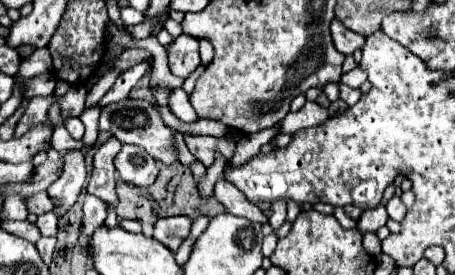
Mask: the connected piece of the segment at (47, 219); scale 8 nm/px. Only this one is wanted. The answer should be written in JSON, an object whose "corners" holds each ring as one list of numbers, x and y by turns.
{"corners":[[47,211,43,215,37,217,37,227,41,231,41,235,55,235,57,233,57,221,59,217,53,211]]}

